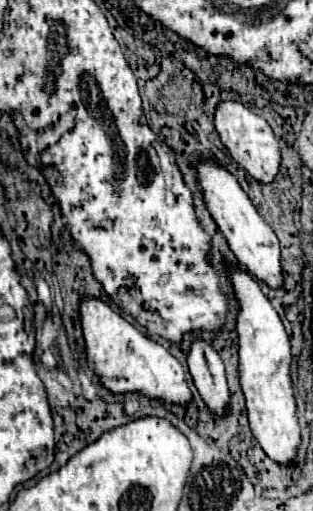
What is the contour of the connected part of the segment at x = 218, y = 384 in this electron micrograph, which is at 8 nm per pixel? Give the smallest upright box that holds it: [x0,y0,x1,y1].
[187,339,229,415]

